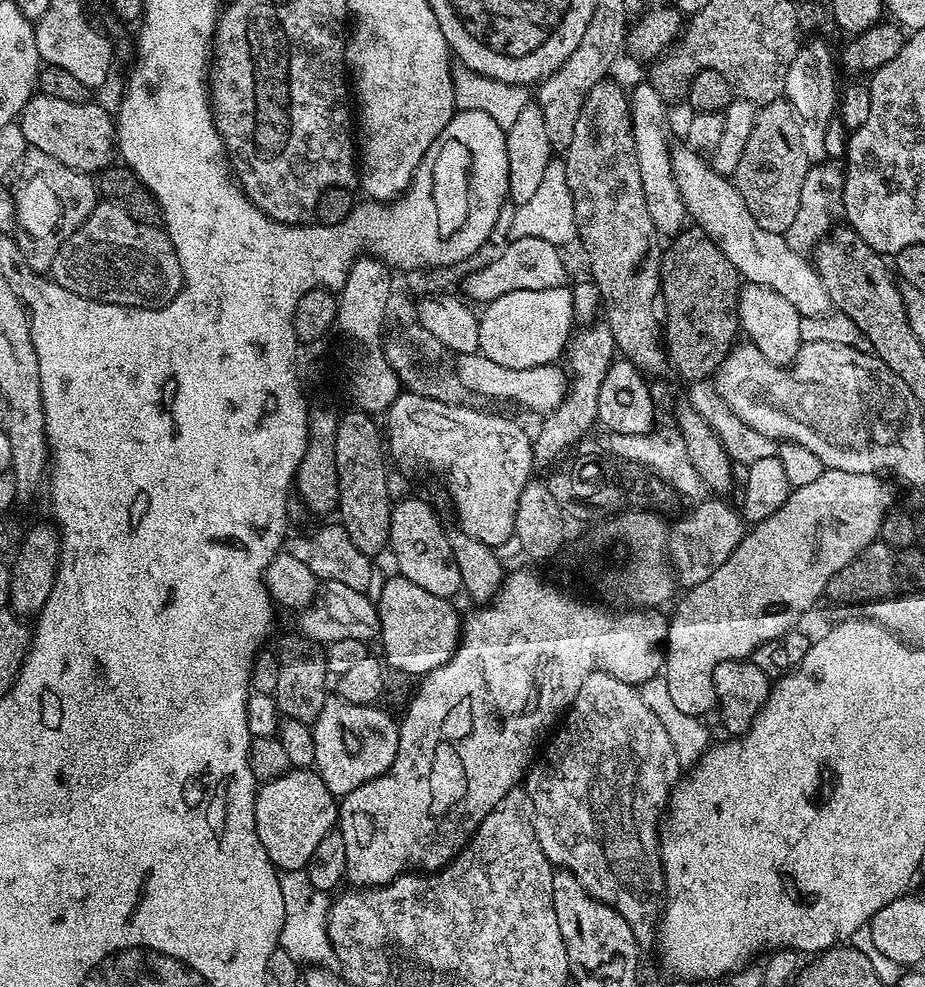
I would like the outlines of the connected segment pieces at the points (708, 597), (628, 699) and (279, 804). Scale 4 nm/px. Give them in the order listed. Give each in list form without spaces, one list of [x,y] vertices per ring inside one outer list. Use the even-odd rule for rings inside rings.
[[[825,468],[824,473],[816,481],[801,488],[792,488],[789,497],[786,498],[785,504],[780,509],[775,510],[774,514],[770,514],[764,521],[751,525],[745,531],[742,542],[732,551],[726,562],[722,562],[709,576],[705,576],[704,579],[691,585],[687,589],[689,592],[684,597],[681,595],[675,601],[675,604],[677,603],[676,609],[670,612],[668,621],[668,642],[664,654],[662,675],[666,678],[666,684],[670,689],[670,698],[678,705],[678,710],[682,710],[685,714],[691,716],[703,717],[704,712],[710,711],[711,708],[715,709],[718,701],[714,690],[714,678],[712,677],[714,666],[718,666],[718,662],[723,660],[742,660],[751,657],[752,651],[762,642],[787,637],[786,634],[795,626],[796,619],[803,612],[810,611],[815,606],[816,599],[827,593],[830,578],[834,578],[834,574],[838,574],[838,570],[842,570],[842,566],[849,564],[866,545],[873,543],[879,537],[884,515],[893,507],[892,488],[884,480],[887,479],[883,475],[874,472],[847,472],[837,468]]]
[[[597,670],[590,673],[582,682],[582,690],[578,690],[572,707],[568,709],[559,727],[551,733],[550,739],[543,745],[538,759],[531,765],[526,776],[526,791],[530,794],[536,811],[538,842],[542,842],[542,850],[546,854],[546,858],[557,869],[573,872],[591,896],[608,904],[618,914],[622,914],[622,918],[626,918],[626,922],[634,930],[637,940],[641,942],[647,942],[651,936],[653,939],[657,935],[660,918],[664,911],[666,885],[664,870],[660,862],[660,829],[666,801],[671,797],[672,789],[676,787],[682,776],[680,763],[682,763],[680,753],[676,752],[674,742],[670,740],[670,734],[666,732],[666,726],[662,724],[658,714],[654,714],[654,710],[650,710],[650,706],[645,702],[643,691],[637,685],[622,682],[611,672]]]
[[[293,767],[286,774],[282,774],[273,780],[263,781],[256,789],[256,805],[254,806],[254,818],[258,838],[270,858],[270,862],[277,869],[288,874],[296,874],[299,870],[307,869],[314,850],[318,850],[318,842],[326,838],[328,832],[333,831],[338,824],[338,800],[332,795],[332,791],[326,786],[326,782],[314,770],[308,768]]]

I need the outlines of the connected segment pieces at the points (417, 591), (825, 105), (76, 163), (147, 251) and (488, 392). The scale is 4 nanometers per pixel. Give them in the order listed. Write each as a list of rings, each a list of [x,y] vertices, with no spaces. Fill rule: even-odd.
[[[393,574],[380,588],[378,642],[384,646],[383,659],[389,669],[397,668],[408,676],[423,678],[442,666],[456,653],[462,631],[461,613],[456,613],[451,599],[430,594],[404,576]]]
[[[820,38],[809,39],[798,50],[794,62],[790,62],[784,87],[784,96],[796,111],[796,119],[800,121],[802,147],[806,150],[809,161],[812,162],[825,159],[824,151],[828,148],[828,123],[834,120],[838,112],[837,65],[834,63],[834,52],[832,56],[831,50],[822,41],[816,39]]]
[[[33,94],[18,117],[28,147],[36,148],[76,172],[99,173],[114,156],[114,116],[102,105],[92,103],[62,102],[62,98]]]
[[[119,202],[96,203],[82,226],[78,226],[78,230],[74,230],[74,234],[70,234],[70,238],[62,242],[62,246],[54,254],[50,269],[51,279],[58,286],[82,298],[127,308],[161,308],[180,293],[180,289],[184,287],[185,275],[186,268],[181,253],[174,250],[163,227],[145,224],[136,219]]]
[[[479,351],[457,355],[455,360],[454,371],[469,393],[477,392],[480,396],[514,400],[532,412],[540,412],[539,414],[553,412],[568,394],[570,376],[559,363],[526,366],[526,370],[513,370],[510,366],[501,366],[499,362],[494,362],[494,358],[486,358]]]

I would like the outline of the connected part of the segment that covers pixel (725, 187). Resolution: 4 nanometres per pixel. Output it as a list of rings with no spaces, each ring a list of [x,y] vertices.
[[[691,146],[683,147],[673,147],[671,153],[674,178],[678,182],[678,190],[687,215],[691,219],[693,216],[696,219],[693,221],[715,241],[722,254],[730,258],[730,262],[741,277],[747,283],[761,284],[777,291],[800,312],[801,316],[821,316],[823,312],[829,311],[833,307],[833,302],[830,294],[826,294],[826,286],[822,286],[822,278],[816,272],[813,261],[807,255],[795,252],[781,233],[762,230],[762,226],[758,226],[758,222],[754,220],[754,214],[746,210],[746,202],[742,202],[742,194],[736,189],[735,183],[729,177],[719,176],[712,169],[711,163],[697,149]]]

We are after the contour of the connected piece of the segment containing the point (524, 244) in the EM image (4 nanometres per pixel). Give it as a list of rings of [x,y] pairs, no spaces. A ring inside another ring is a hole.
[[[518,238],[507,241],[504,250],[480,270],[470,273],[464,280],[465,292],[478,304],[485,304],[501,297],[502,294],[513,293],[514,290],[546,290],[565,287],[568,281],[566,266],[559,254],[559,247],[542,238]]]

